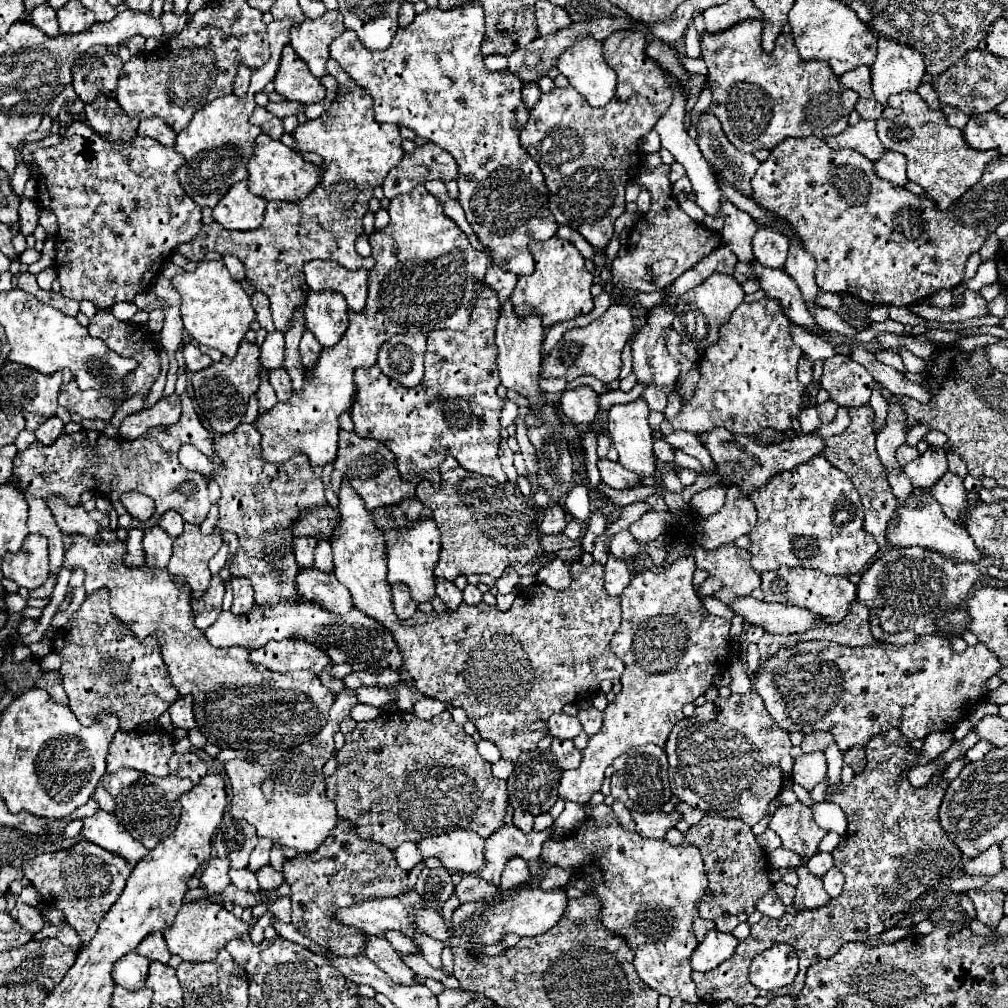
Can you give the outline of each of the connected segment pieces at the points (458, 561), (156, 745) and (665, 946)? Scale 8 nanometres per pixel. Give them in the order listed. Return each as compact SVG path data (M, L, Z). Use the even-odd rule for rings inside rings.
M446 457L444 463L440 465L442 473L442 485L440 489L432 489L428 481L422 481L416 487L416 497L432 509L432 519L436 521L440 533L442 533L442 551L440 551L440 561L434 569L434 575L438 579L448 579L454 581L458 575L492 575L500 577L506 567L512 563L532 563L540 555L540 529L538 521L542 521L542 507L536 505L534 497L526 497L520 493L520 489L512 483L498 483L496 479L470 473L460 467L460 463L454 457Z
M118 731L110 743L106 765L114 773L130 767L156 777L166 777L168 759L174 753L174 739L164 731Z
M616 813L606 815L604 819L586 817L584 823L570 831L562 841L548 839L542 849L542 863L548 867L562 867L572 871L572 875L584 879L588 883L588 891L592 897L600 899L600 921L614 935L626 939L626 945L634 951L634 969L638 977L658 991L660 995L668 995L670 999L680 997L686 1003L698 1003L698 995L692 981L690 955L698 947L698 939L692 933L692 923L698 919L698 903L702 901L708 879L706 869L700 857L698 847L694 845L670 845L656 839L644 839L636 831L622 829Z

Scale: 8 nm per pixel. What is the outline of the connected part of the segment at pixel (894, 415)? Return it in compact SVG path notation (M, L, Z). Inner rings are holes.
M902 401L900 403L890 403L886 425L876 437L878 457L880 457L880 461L886 469L898 465L896 449L906 441L906 431L908 431L908 425L906 425L904 403Z

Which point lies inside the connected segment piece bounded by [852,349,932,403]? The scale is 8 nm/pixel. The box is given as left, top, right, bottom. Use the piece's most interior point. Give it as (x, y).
(889, 378)

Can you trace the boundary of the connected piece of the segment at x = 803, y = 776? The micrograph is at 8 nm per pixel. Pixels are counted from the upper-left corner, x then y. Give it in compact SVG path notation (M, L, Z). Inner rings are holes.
M822 751L816 753L802 753L794 761L792 781L802 785L806 791L812 791L826 775L826 757Z

